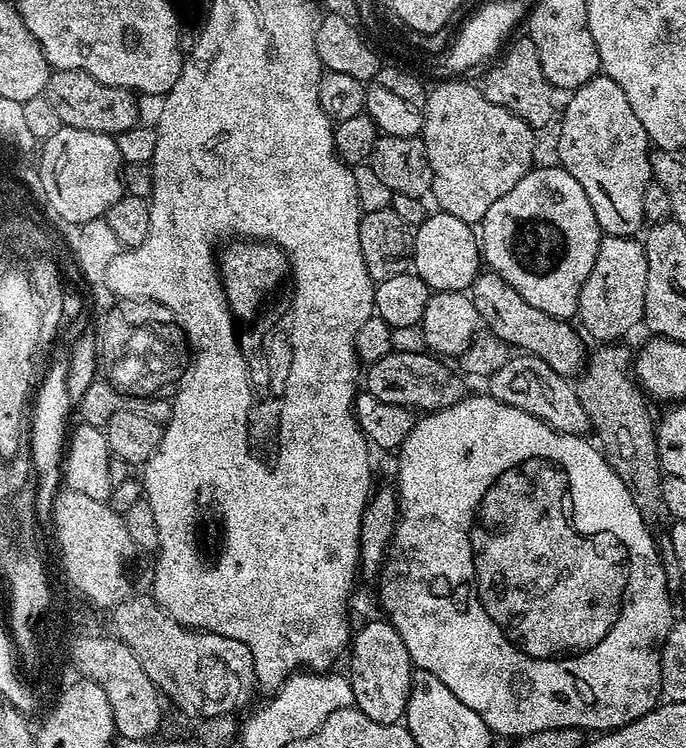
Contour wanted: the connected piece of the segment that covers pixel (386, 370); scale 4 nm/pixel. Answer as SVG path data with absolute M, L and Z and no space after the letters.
M427 351L416 353L387 352L378 362L367 365L368 384L366 391L374 394L374 398L382 398L382 402L397 404L410 408L420 414L437 412L451 404L464 399L464 384L447 368L443 359L429 354Z

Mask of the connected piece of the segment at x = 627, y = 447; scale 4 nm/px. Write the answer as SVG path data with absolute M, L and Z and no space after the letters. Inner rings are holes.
M604 342L596 346L593 352L591 349L574 385L582 409L588 415L591 431L596 432L595 439L600 451L608 459L608 465L614 474L618 474L618 478L622 478L622 482L626 482L626 490L630 490L634 506L638 506L644 517L652 518L662 508L662 473L656 445L656 425L654 416L648 413L649 397L632 373L633 349L623 348L622 345L620 342Z

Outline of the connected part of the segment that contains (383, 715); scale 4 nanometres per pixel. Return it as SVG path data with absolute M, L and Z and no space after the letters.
M387 619L372 621L351 637L351 652L346 677L352 684L355 707L379 724L401 723L408 710L414 665L398 630Z

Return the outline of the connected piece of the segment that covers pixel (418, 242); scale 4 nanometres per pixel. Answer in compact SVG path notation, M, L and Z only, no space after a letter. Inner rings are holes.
M433 211L415 229L412 242L412 268L433 293L463 292L471 289L472 283L482 271L480 241L473 225L462 222L462 218L454 218L454 214Z

